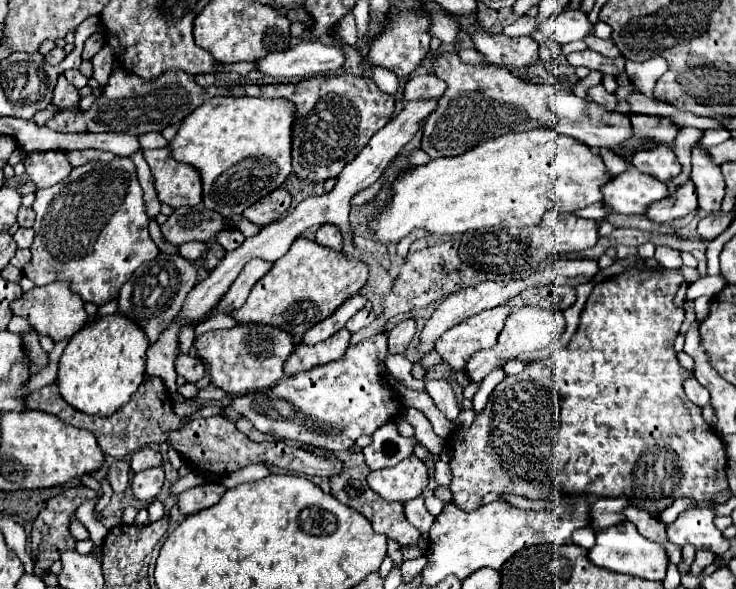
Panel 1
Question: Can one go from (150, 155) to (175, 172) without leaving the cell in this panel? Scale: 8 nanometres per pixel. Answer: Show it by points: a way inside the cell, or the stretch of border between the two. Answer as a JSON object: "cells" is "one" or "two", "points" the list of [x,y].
{"cells":"one","points":[[156,165]]}

